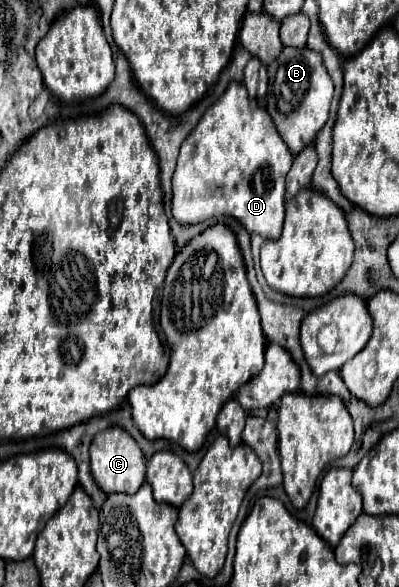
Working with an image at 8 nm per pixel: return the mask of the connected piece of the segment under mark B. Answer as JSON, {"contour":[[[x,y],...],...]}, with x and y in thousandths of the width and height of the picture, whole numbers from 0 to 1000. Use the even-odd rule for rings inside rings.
{"contour":[[[712,82],[702,95],[672,112],[672,160],[662,167],[662,181],[682,198],[682,208],[722,249],[722,256],[742,266],[762,249],[787,245],[792,228],[822,204],[827,174],[837,160],[832,133],[817,123],[817,112],[797,89],[777,82]]]}

